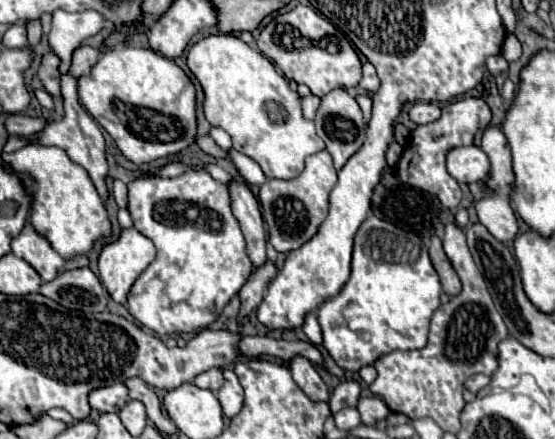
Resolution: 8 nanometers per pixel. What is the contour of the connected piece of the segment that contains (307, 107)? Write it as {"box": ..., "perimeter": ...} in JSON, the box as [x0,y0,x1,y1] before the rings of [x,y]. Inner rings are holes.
{"box":[302,96,320,120],"perimeter":[[[306,96],[306,98],[302,98],[302,110],[304,110],[304,118],[308,118],[308,120],[314,120],[314,114],[316,114],[316,108],[318,108],[318,102],[320,102],[320,98],[318,96]]]}

